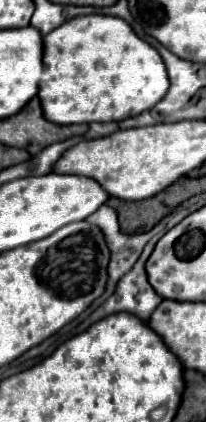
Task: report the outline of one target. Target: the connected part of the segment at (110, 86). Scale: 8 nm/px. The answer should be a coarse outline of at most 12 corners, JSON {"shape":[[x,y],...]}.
{"shape":[[121,17],[45,35],[53,123],[123,121],[169,89]]}

